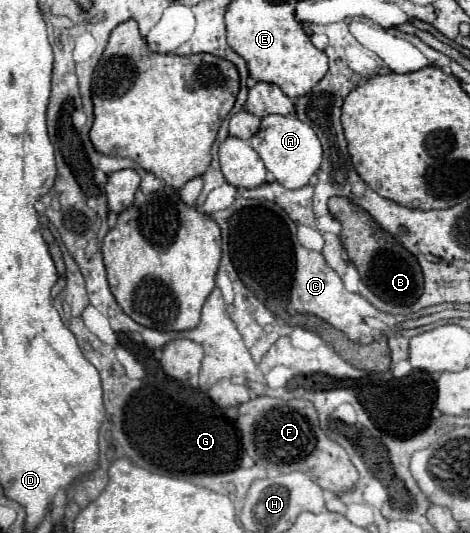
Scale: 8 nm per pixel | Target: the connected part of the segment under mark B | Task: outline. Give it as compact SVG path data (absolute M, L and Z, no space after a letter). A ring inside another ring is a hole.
M332 197L328 201L328 211L340 221L340 241L348 253L348 259L358 269L362 283L376 293L386 303L412 305L422 295L422 271L416 257L406 251L390 233L378 227L378 223L360 207L356 207L346 197Z

